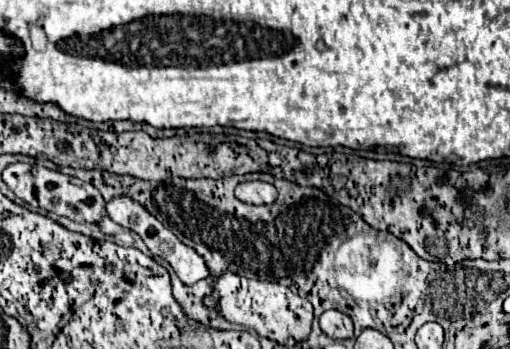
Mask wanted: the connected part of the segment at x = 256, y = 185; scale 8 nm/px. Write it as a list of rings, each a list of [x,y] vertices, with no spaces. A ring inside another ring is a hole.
[[[241,182],[235,188],[235,196],[247,204],[273,204],[277,190],[269,182]]]

